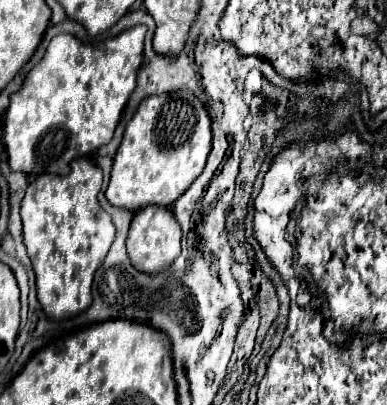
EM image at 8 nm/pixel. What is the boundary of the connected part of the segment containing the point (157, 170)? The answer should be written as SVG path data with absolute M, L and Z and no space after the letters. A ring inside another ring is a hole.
M178 90L170 94L150 96L142 100L138 106L134 118L128 122L122 144L114 156L112 164L112 178L106 188L106 198L112 206L126 208L126 210L140 210L150 204L156 206L172 206L182 192L190 188L190 184L202 174L206 166L206 158L210 154L210 142L212 142L212 122L204 108L204 104L188 90Z

